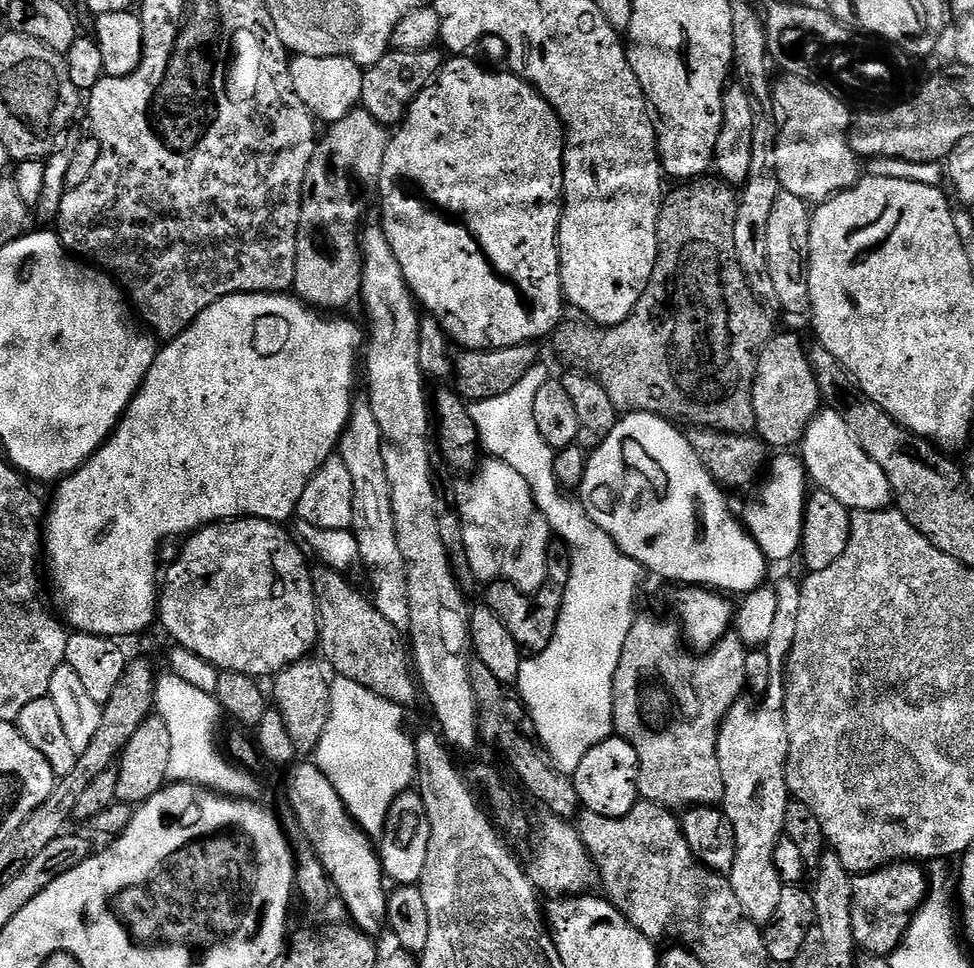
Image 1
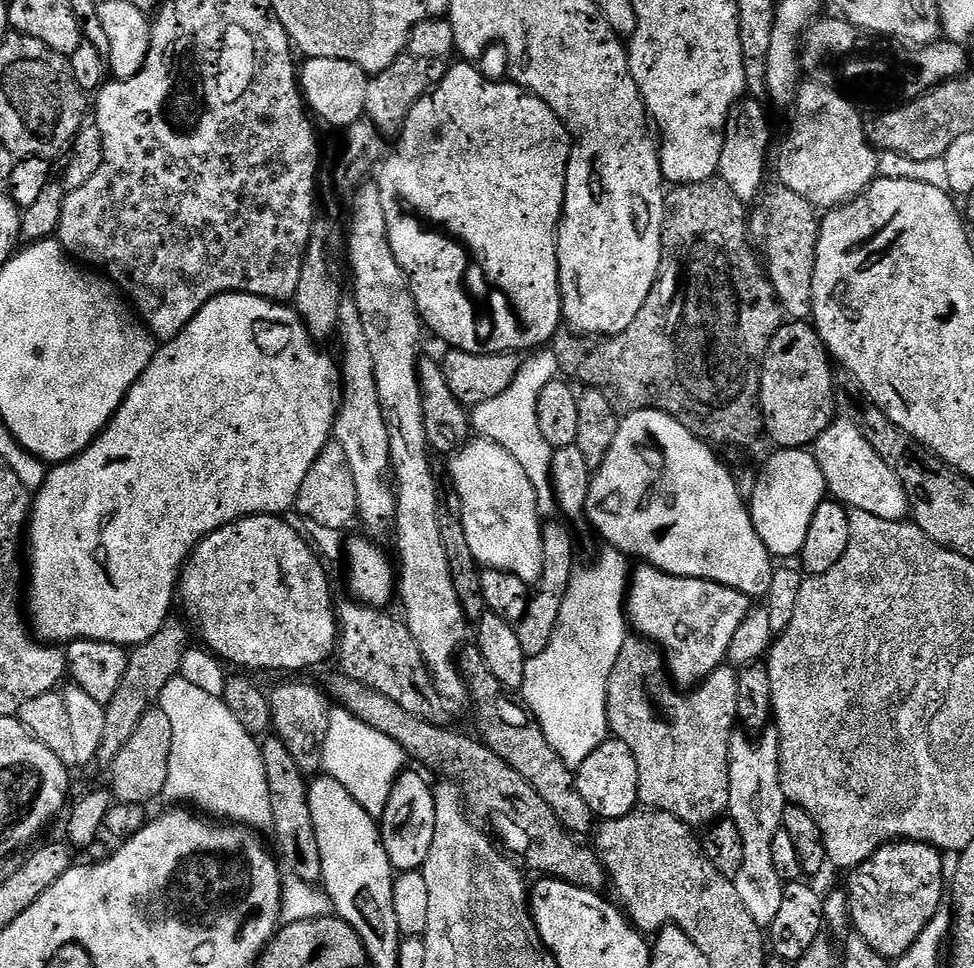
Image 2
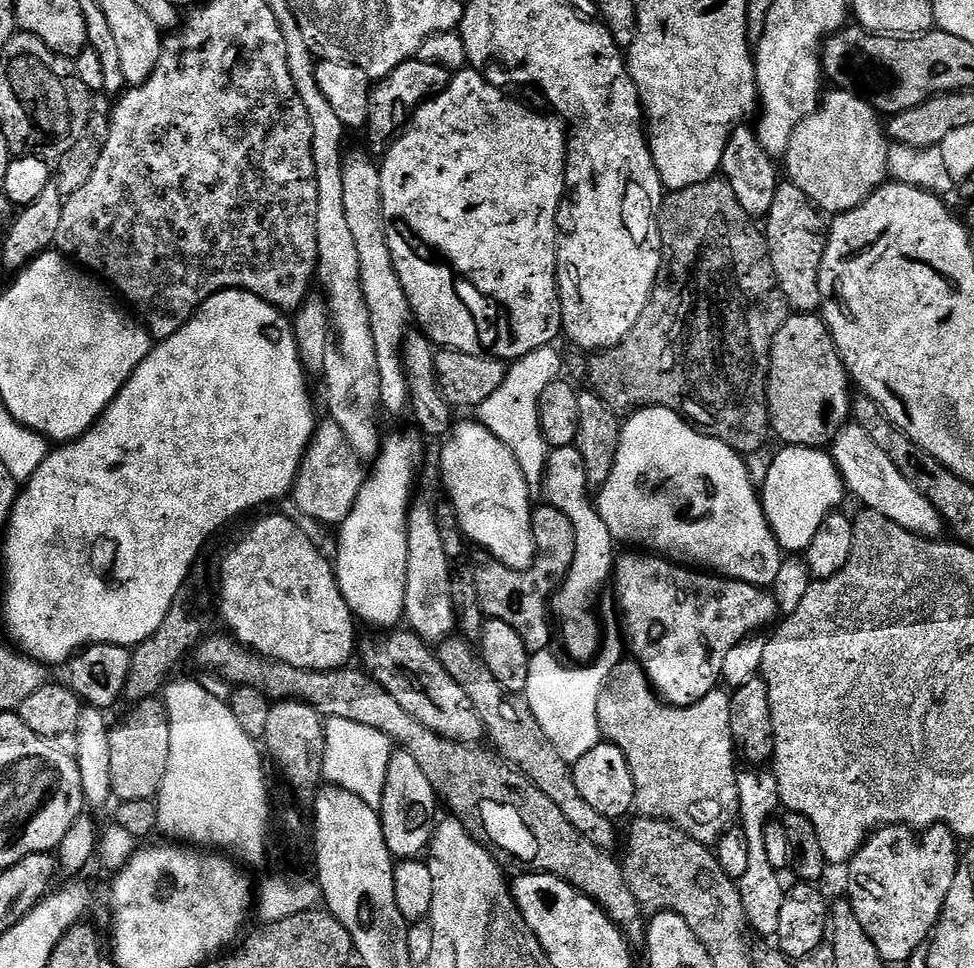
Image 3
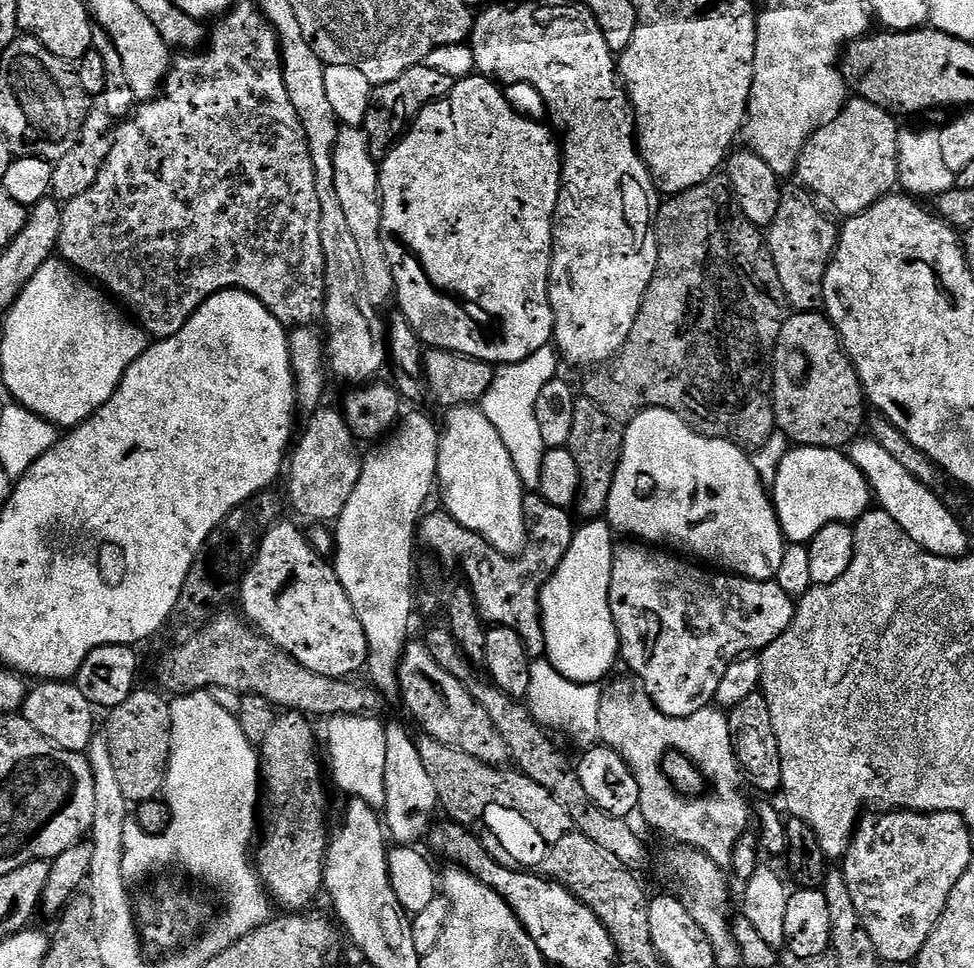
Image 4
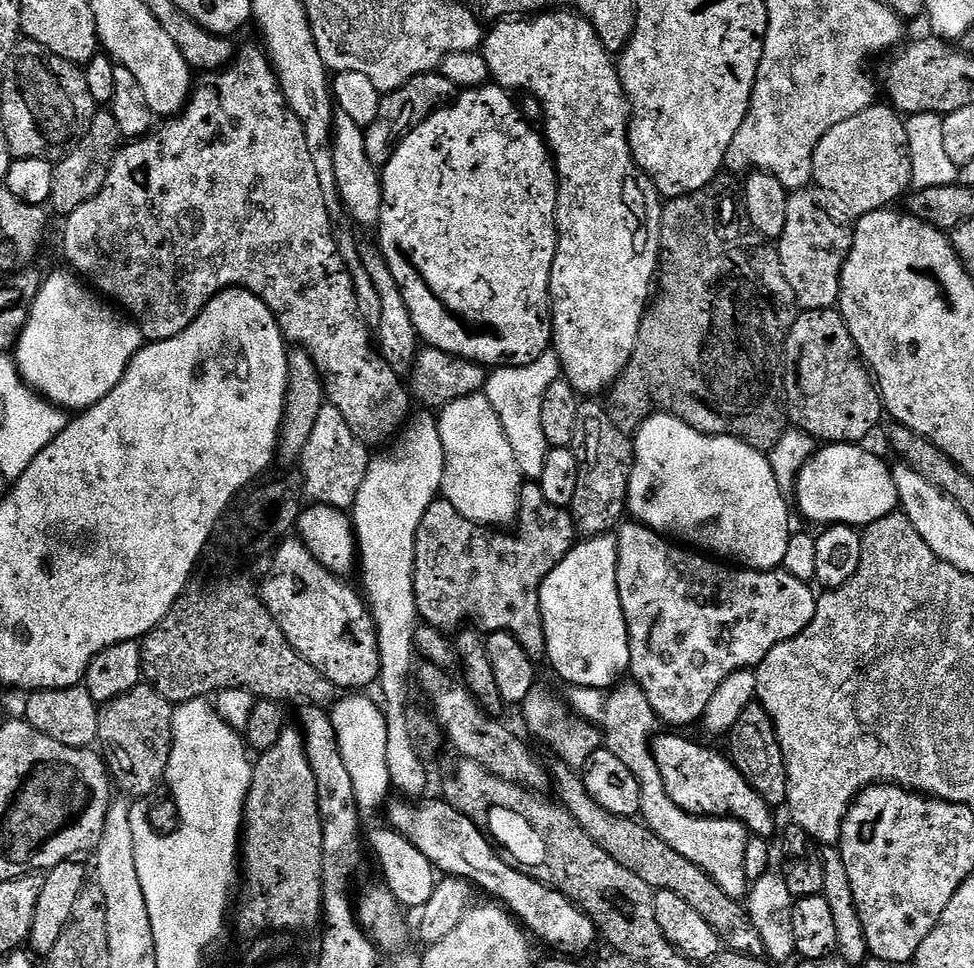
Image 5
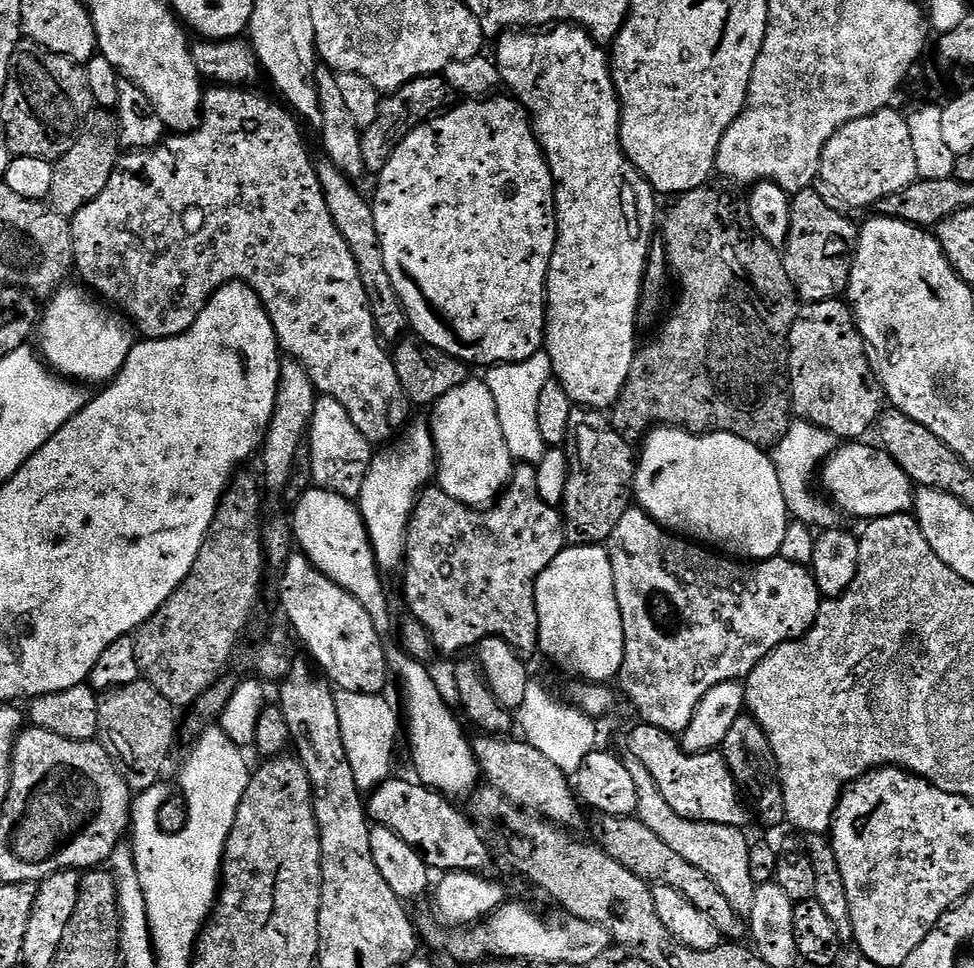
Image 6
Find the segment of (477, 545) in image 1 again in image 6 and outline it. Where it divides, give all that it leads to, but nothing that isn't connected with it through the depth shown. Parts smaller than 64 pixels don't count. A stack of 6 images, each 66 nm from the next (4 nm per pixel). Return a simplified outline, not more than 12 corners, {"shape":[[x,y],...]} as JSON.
{"shape":[[483,379],[431,412],[438,487],[483,509],[514,461]]}

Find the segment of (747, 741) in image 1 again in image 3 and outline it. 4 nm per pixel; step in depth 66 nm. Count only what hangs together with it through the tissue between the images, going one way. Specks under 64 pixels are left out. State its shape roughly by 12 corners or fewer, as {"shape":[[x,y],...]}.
{"shape":[[768,770],[738,775],[750,867],[738,882],[748,927],[775,937],[786,884],[764,831],[781,807]]}

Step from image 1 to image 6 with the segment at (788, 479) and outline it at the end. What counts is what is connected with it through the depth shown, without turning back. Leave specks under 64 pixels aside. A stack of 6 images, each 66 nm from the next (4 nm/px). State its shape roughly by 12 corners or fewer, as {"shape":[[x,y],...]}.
{"shape":[[879,446],[822,465],[827,499],[860,522],[911,513],[914,485]]}

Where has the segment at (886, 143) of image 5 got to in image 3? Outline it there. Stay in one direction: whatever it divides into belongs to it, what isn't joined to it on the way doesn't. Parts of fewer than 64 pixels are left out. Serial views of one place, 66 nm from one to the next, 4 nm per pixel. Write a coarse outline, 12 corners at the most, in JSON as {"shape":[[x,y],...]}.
{"shape":[[846,92],[805,118],[787,179],[824,214],[889,179],[876,109]]}

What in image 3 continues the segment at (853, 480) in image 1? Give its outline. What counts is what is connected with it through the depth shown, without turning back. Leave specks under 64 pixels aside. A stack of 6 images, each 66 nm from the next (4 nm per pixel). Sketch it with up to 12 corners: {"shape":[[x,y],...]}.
{"shape":[[863,426],[830,455],[867,511],[916,536],[946,525]]}

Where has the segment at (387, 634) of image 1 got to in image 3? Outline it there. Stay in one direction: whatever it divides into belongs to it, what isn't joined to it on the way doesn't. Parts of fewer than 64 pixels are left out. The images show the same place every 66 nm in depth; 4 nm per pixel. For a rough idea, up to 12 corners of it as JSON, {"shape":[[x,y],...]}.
{"shape":[[411,630],[359,645],[363,671],[434,734],[479,745],[482,718]]}

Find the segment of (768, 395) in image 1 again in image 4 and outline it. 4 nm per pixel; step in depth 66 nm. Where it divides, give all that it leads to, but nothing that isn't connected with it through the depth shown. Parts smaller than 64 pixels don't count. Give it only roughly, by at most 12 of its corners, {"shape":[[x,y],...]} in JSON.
{"shape":[[823,311],[789,315],[772,357],[776,427],[847,449],[866,397]]}

